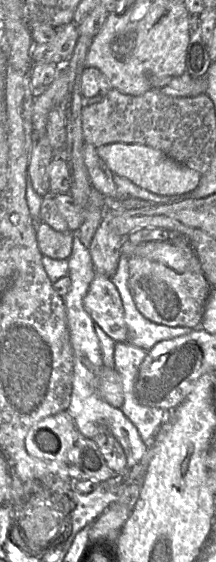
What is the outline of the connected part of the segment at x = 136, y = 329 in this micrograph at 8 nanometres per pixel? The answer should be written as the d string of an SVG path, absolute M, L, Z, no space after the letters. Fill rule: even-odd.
M121 254L118 268L115 274L109 278L116 286L123 303L125 322L128 328L126 342L149 351L161 341L191 333L192 328L157 324L149 321L139 312L129 288L128 261L129 257Z

